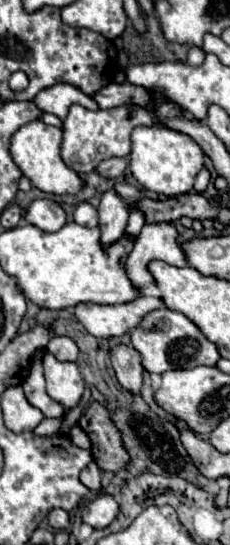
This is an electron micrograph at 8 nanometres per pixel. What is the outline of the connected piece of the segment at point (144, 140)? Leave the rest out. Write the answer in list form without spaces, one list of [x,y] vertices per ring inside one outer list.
[[[137,127],[131,135],[129,167],[133,177],[149,191],[163,193],[167,197],[183,195],[193,189],[195,175],[205,165],[203,149],[185,133],[167,127]]]

